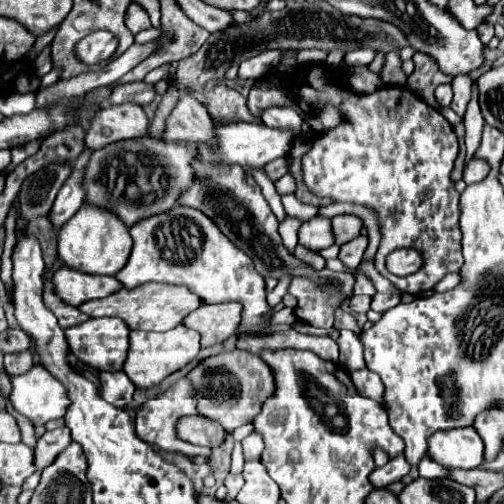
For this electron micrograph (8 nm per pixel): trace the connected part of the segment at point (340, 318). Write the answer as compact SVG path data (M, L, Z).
M341 308L336 309L334 327L338 330L349 329L353 331L359 338L362 333L362 328L359 327L355 317Z

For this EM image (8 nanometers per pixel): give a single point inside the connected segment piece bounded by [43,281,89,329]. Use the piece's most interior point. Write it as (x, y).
(68, 316)

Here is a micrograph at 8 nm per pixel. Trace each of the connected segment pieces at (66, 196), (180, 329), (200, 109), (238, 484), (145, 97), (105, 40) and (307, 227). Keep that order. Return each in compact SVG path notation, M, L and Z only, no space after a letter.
M83 151L83 155L75 161L75 173L71 173L71 177L65 181L63 189L59 191L51 213L47 215L49 223L53 225L53 229L59 229L67 219L71 219L83 205L83 197L85 191L81 187L83 181L83 165L87 165L87 157L91 155L91 151Z
M177 325L171 331L165 333L129 333L129 351L123 365L123 371L127 371L127 377L133 381L139 389L149 389L153 385L159 385L167 375L173 371L185 367L195 355L199 353L199 333L193 329L187 329L183 325Z
M183 93L167 119L165 137L169 141L211 141L211 125L207 109L191 93Z
M229 473L227 475L227 479L225 479L225 487L229 489L229 493L227 493L227 497L225 499L235 499L237 497L237 493L239 493L239 489L243 487L243 475L241 473Z
M135 81L127 85L117 85L109 97L111 105L121 105L121 103L135 103L135 105L147 105L155 99L155 89L153 85L147 85L145 81Z
M93 31L75 45L75 55L85 65L97 65L111 59L117 51L119 39L109 31Z
M315 217L303 223L299 229L299 243L311 251L321 251L333 245L331 221L325 217Z

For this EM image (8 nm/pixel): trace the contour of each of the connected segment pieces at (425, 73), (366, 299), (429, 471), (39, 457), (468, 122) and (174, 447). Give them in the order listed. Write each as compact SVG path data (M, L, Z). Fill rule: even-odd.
M415 53L413 55L413 63L415 63L415 73L407 79L407 85L411 91L419 93L423 101L427 101L431 107L441 109L441 105L435 101L435 89L441 83L449 83L451 77L447 77L445 73L439 71L437 63L433 57L423 55L423 53Z
M353 295L347 299L347 305L353 313L367 313L369 311L369 303L371 303L371 297L369 295Z
M423 457L421 465L419 465L419 475L425 479L441 479L441 477L449 477L449 469L443 465L437 465L429 457Z
M59 427L53 431L47 431L43 437L39 437L35 445L35 467L37 471L43 471L47 465L55 461L55 457L71 443L71 433L67 427Z
M476 81L472 85L471 100L469 101L469 107L467 107L467 113L463 117L463 125L465 125L466 166L471 161L475 149L479 147L479 137L481 137L481 131L483 131L483 125L485 125L485 121L481 117L479 90Z
M179 379L163 395L159 395L155 399L147 399L143 403L143 407L137 409L135 429L137 429L137 435L143 441L155 443L163 451L179 451L179 453L185 453L185 455L205 455L205 457L209 457L211 455L211 449L185 443L185 441L177 439L177 435L175 435L175 423L177 423L177 419L183 417L183 415L193 415L193 413L197 413L195 411L195 399L193 399L193 387L191 387L191 383L187 383L187 379Z

